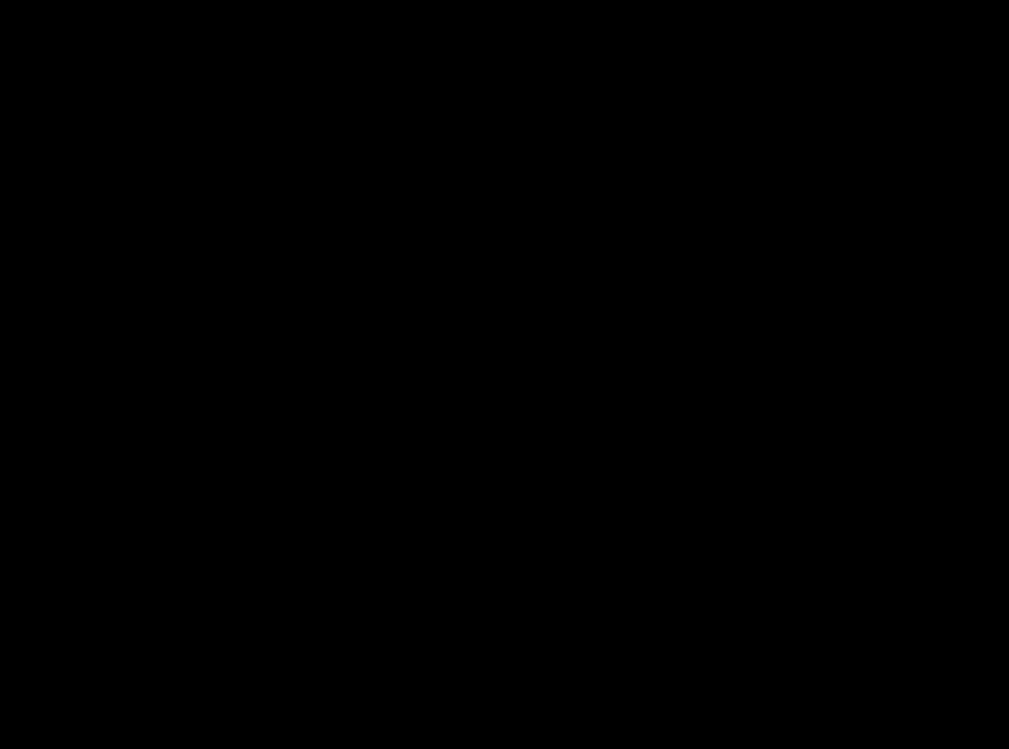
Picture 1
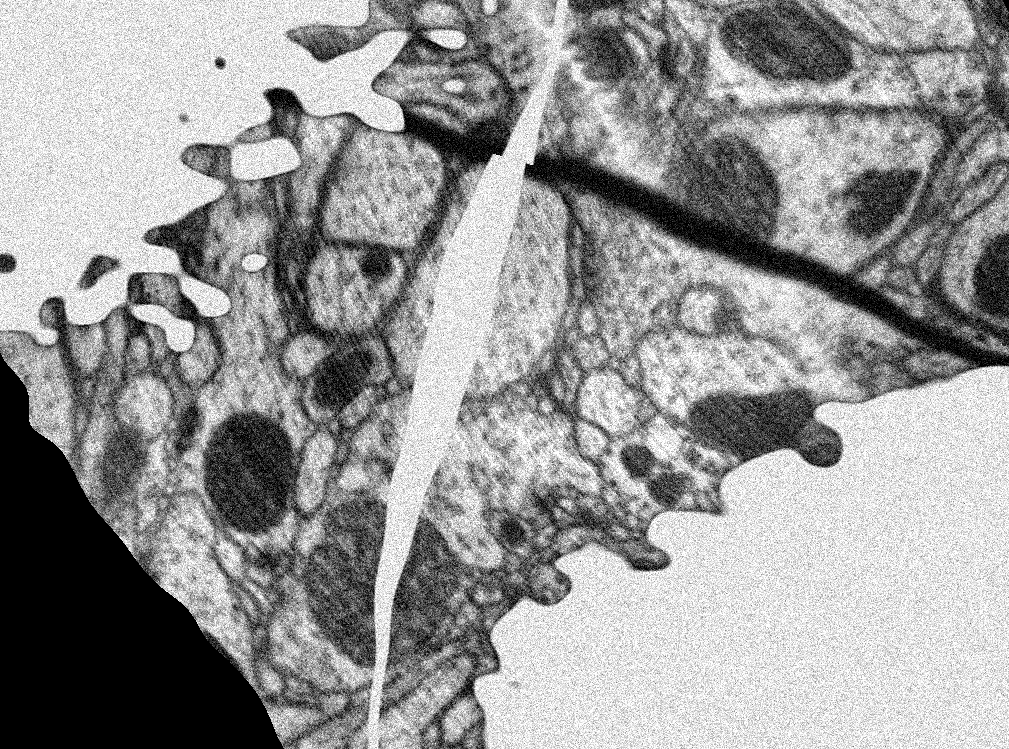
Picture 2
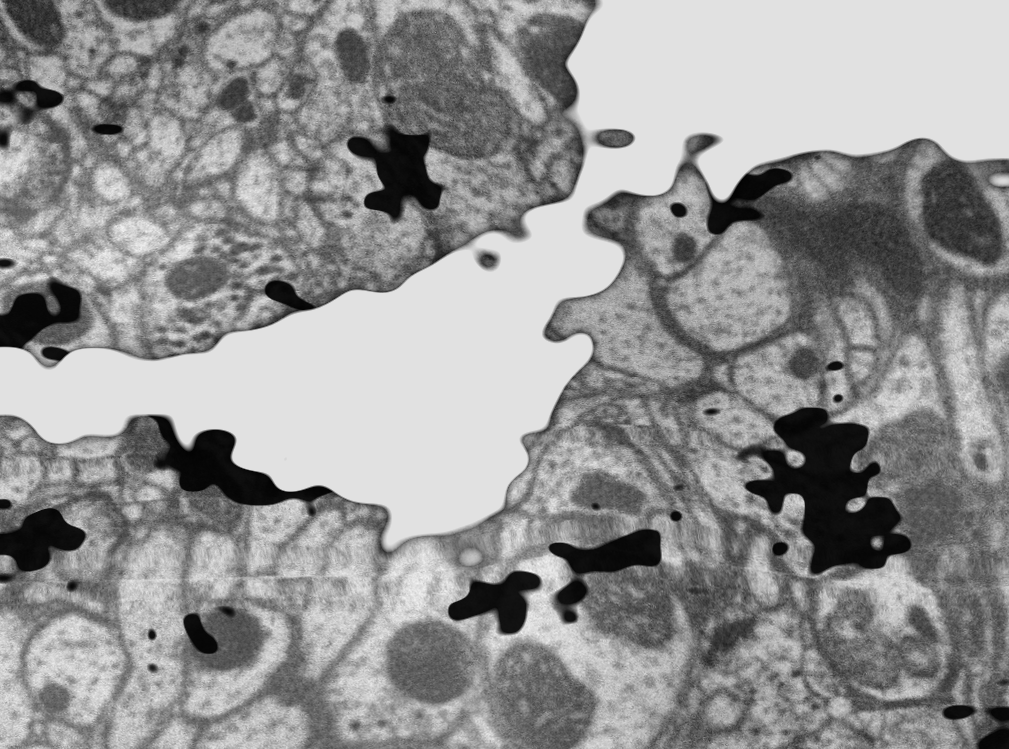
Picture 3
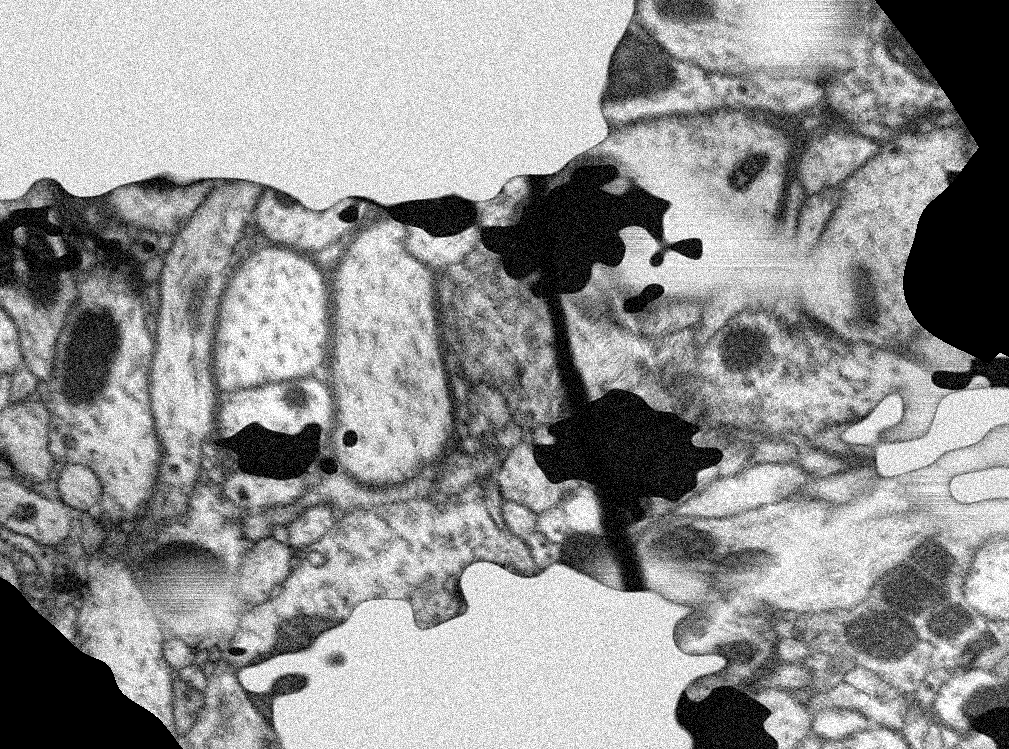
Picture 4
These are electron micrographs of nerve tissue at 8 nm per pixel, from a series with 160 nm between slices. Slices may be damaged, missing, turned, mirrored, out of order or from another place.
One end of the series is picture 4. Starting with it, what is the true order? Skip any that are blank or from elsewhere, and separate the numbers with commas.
4, 2, 3

